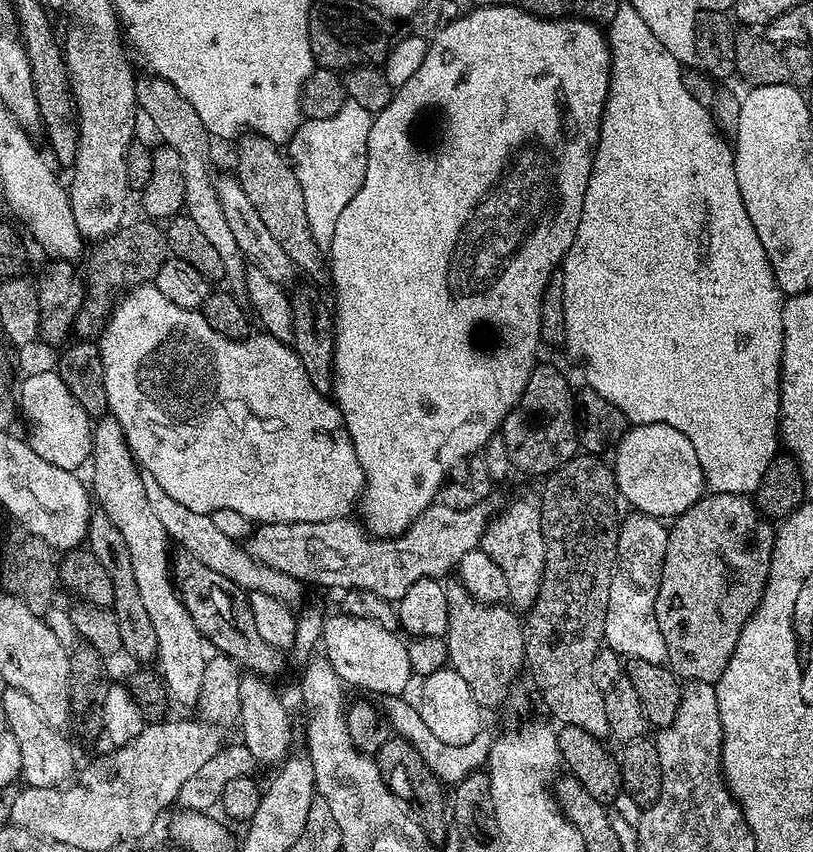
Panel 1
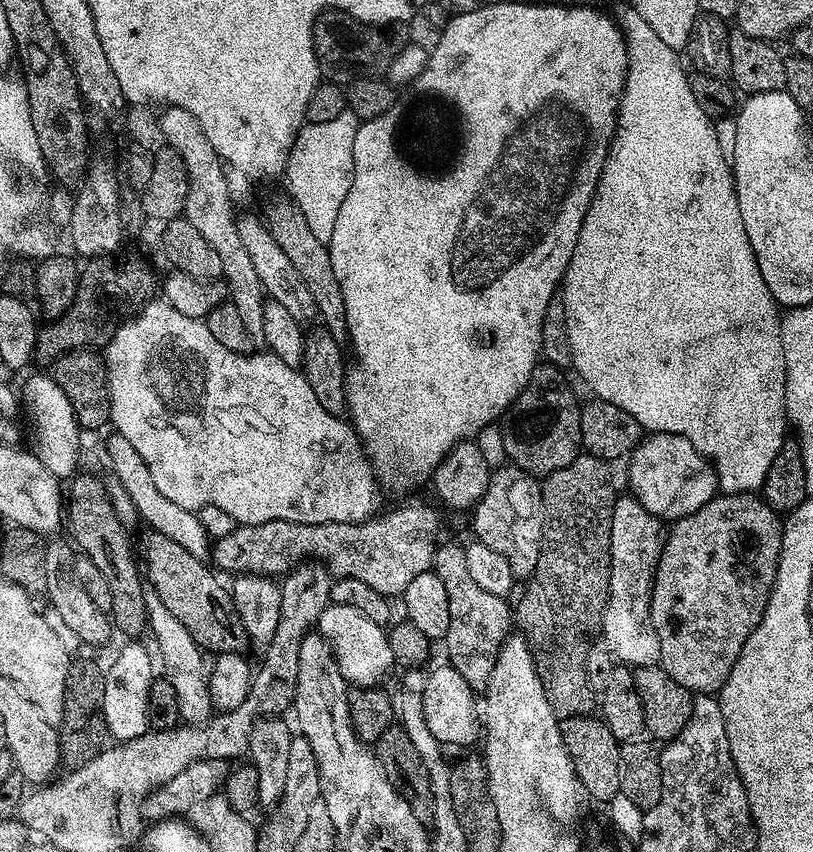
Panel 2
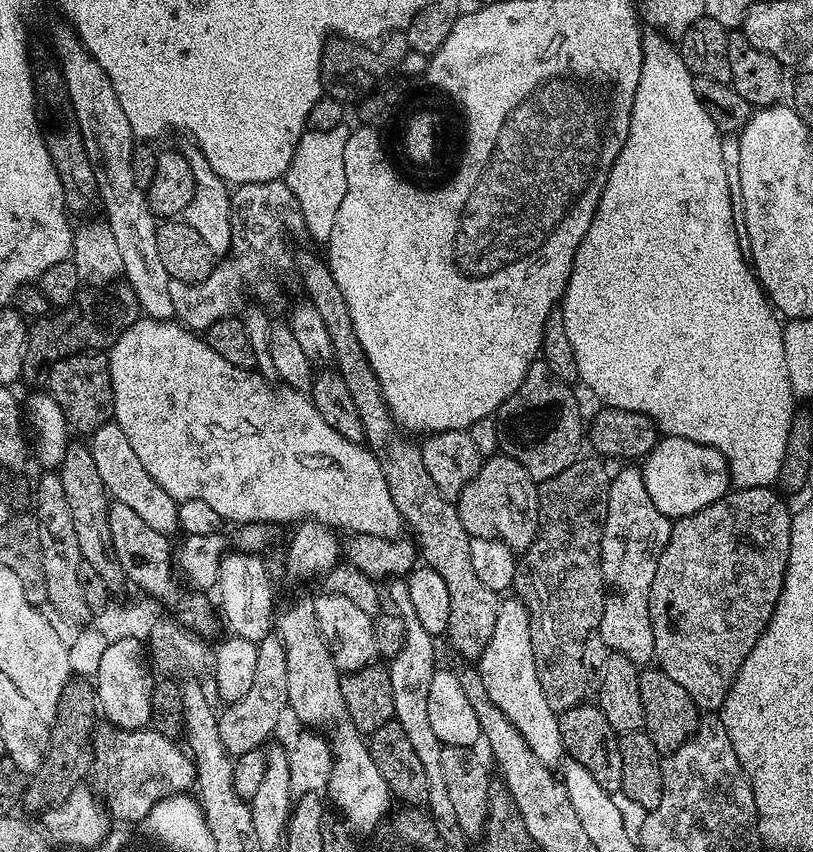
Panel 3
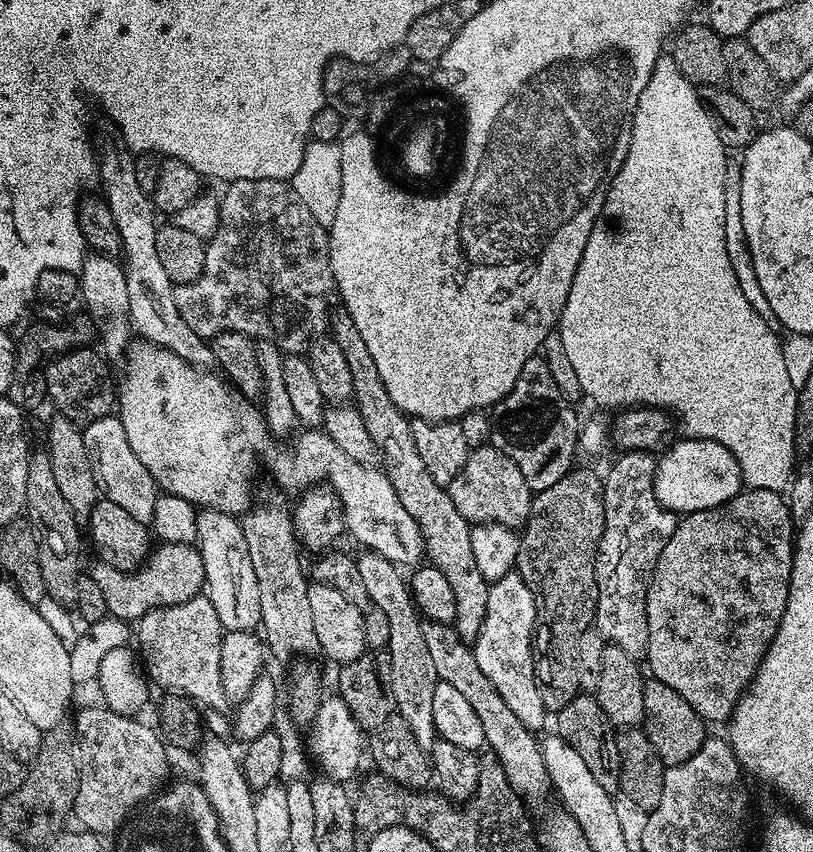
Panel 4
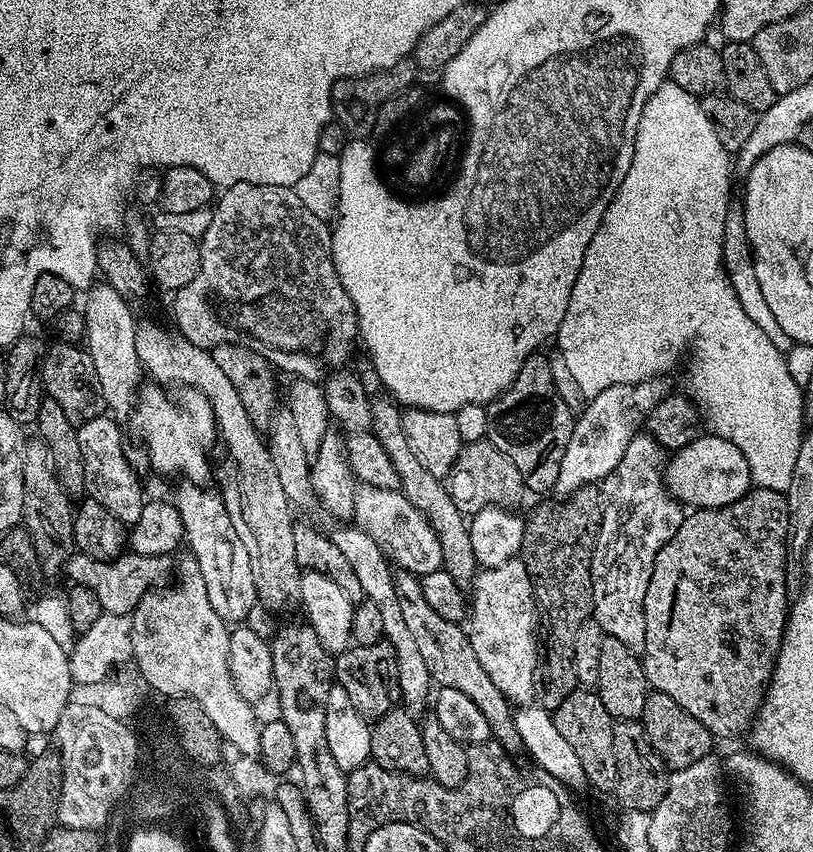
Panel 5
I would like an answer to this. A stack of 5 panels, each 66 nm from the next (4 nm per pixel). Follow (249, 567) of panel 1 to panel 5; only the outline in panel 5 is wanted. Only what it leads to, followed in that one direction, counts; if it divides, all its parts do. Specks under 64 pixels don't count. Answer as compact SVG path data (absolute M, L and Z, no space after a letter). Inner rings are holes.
M101 414L92 421L77 427L78 450L82 452L82 466L84 467L84 492L91 499L97 500L110 514L114 514L116 519L121 520L126 526L132 526L142 514L146 505L146 496L140 493L140 480L132 473L132 468L124 457L124 440L120 437L120 428L115 423L119 424L111 415Z

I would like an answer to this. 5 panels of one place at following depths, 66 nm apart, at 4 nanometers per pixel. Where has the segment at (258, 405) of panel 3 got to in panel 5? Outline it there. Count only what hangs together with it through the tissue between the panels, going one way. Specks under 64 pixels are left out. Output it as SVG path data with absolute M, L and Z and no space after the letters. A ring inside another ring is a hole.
M145 383L137 391L136 406L132 410L130 423L136 427L136 432L140 435L140 440L144 443L144 448L148 451L148 460L160 472L177 472L178 475L184 476L185 481L201 486L207 485L210 477L213 475L213 465L208 465L208 447L212 443L217 443L218 433L216 430L216 419L212 413L212 408L203 396L193 395L193 400L188 400L184 408L179 408L162 389L156 384ZM367 486L357 487L354 498L355 527L365 531L374 542L380 544L385 556L397 569L413 572L422 577L443 568L442 546L430 526L430 522L399 490L378 490Z

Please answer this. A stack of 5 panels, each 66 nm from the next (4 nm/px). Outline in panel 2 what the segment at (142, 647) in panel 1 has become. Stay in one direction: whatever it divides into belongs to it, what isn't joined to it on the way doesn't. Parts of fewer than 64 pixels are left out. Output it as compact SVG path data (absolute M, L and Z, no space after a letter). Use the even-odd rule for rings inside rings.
M83 470L77 471L71 477L70 483L72 485L69 488L67 485L66 488L66 524L67 527L68 524L72 527L71 539L86 559L94 562L98 570L102 570L102 578L106 578L106 586L110 586L112 599L110 615L115 627L129 628L132 632L138 631L140 627L143 629L146 624L144 611L146 584L142 579L141 569L140 572L136 569L136 560L132 557L134 546L133 543L131 546L127 534L124 533L125 521L121 520L114 510L112 498L108 494L108 484Z

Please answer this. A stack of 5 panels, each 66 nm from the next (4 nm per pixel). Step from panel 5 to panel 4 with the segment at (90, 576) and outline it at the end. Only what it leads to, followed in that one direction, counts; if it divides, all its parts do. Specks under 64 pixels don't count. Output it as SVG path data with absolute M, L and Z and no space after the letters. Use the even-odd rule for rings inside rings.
M161 543L159 547L160 549L157 552L155 549L135 572L123 572L109 564L93 563L90 575L94 578L94 582L98 582L98 590L102 590L102 598L106 598L109 617L115 617L118 621L136 622L141 616L146 615L150 608L165 608L167 604L178 604L181 600L189 600L201 595L204 588L204 563L199 547L195 543Z

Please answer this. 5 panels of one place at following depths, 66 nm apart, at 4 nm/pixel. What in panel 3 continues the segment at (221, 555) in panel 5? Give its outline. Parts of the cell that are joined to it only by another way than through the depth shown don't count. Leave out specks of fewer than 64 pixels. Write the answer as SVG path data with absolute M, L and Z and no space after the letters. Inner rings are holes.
M239 550L231 552L229 551L220 562L218 612L223 623L224 620L228 623L227 631L231 635L259 642L266 639L267 636L273 635L274 632L276 600L272 597L272 582L268 578L268 570L260 561L259 555Z

